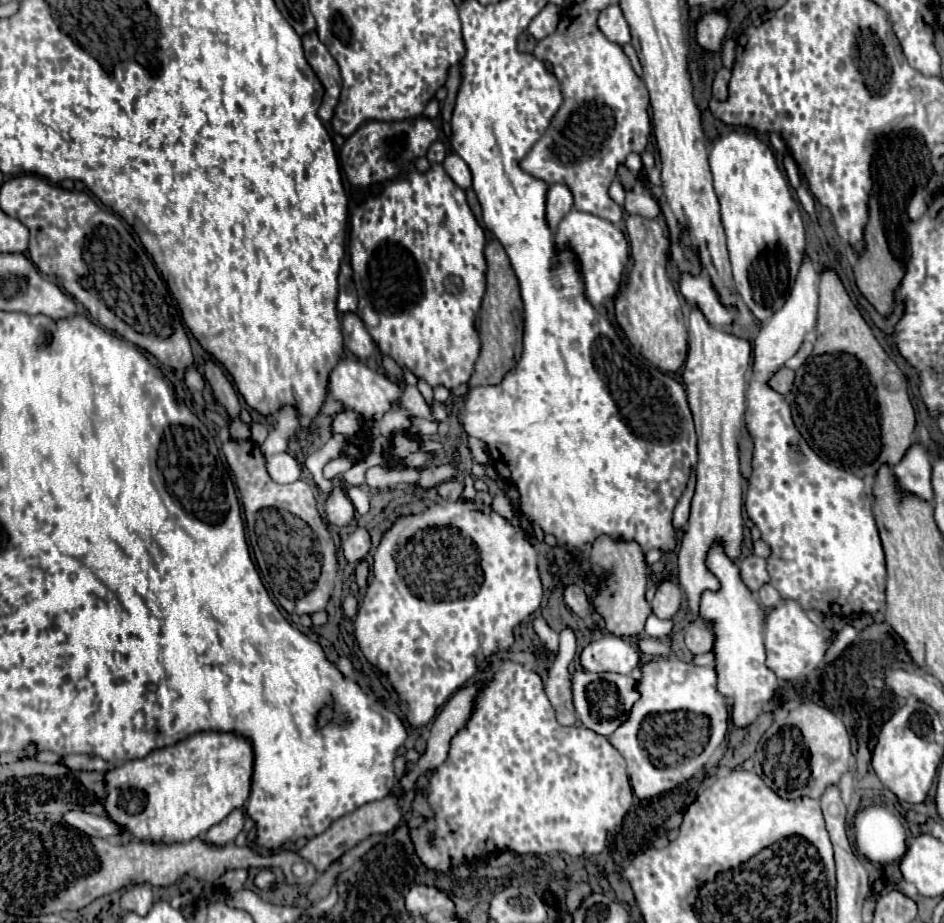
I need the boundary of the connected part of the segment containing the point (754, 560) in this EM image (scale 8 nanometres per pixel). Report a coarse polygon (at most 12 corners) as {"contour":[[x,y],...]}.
{"contour":[[765,558],[739,560],[741,578],[751,592],[769,582]]}

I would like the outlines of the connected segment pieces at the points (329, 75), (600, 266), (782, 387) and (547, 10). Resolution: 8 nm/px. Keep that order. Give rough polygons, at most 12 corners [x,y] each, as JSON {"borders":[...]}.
{"borders":[[[303,34],[303,52],[323,84],[319,118],[339,102],[339,66],[317,34]],[[571,210],[557,250],[579,262],[585,298],[615,296],[627,240],[607,220]],[[781,368],[771,378],[771,386],[789,394],[795,372]],[[547,4],[529,24],[535,40],[555,32],[561,8]]]}

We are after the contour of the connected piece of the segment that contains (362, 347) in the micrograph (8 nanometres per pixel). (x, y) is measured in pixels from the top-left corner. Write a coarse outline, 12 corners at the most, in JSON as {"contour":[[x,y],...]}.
{"contour":[[343,314],[345,346],[361,360],[375,342],[357,314]]}

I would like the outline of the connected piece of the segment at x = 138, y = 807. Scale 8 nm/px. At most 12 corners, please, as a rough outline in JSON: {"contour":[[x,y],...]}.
{"contour":[[199,732],[105,772],[127,838],[189,842],[243,808],[253,748]]}

